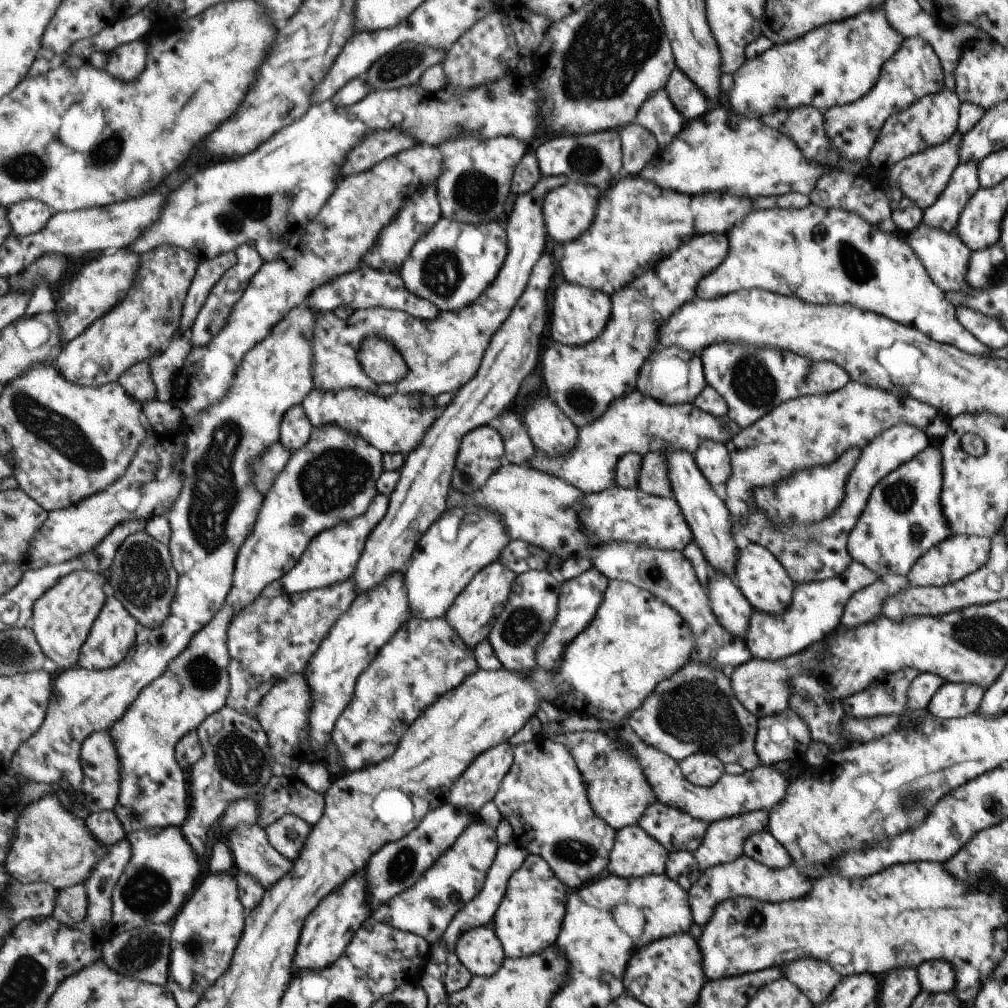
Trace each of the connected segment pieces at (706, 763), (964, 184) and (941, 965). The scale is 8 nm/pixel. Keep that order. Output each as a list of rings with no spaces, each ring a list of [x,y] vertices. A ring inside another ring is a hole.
[[[695,753],[678,762],[681,774],[692,785],[708,787],[724,773],[723,763],[713,753]]]
[[[973,161],[958,164],[951,173],[937,200],[922,210],[921,224],[953,232],[961,209],[970,196],[980,187],[976,164]]]
[[[923,961],[916,969],[921,989],[932,993],[946,993],[955,990],[955,975],[951,965],[945,961]]]

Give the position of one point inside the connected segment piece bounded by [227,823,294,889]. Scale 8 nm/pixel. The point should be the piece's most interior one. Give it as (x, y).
(253, 852)

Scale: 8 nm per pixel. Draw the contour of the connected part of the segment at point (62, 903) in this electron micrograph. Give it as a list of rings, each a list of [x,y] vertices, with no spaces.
[[[75,885],[58,892],[56,907],[52,914],[61,924],[74,927],[88,917],[86,886]]]

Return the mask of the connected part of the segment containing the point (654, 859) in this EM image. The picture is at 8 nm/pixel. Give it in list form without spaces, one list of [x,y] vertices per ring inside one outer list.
[[[638,824],[617,830],[610,851],[609,875],[635,878],[664,873],[668,852]]]

